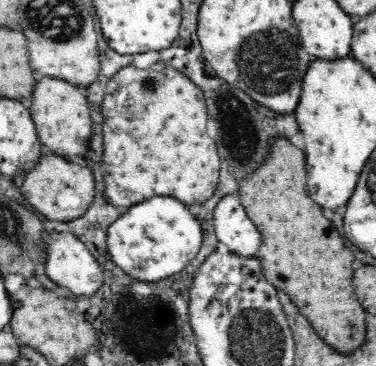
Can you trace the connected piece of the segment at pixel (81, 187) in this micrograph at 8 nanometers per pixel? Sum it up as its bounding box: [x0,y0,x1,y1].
[21,151,94,221]

